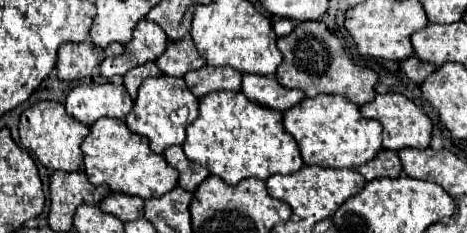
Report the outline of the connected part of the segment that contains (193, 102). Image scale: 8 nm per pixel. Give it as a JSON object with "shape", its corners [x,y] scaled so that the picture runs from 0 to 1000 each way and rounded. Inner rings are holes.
{"shape":[[[370,326],[315,335],[306,352],[306,369],[298,369],[289,455],[285,455],[281,489],[268,506],[268,532],[276,541],[281,567],[289,567],[298,584],[310,584],[332,661],[349,661],[353,635],[396,609],[396,541],[375,541],[362,506],[366,481],[383,472],[388,455],[422,455],[422,446],[426,446],[422,421],[405,395],[392,335],[370,335]]]}

